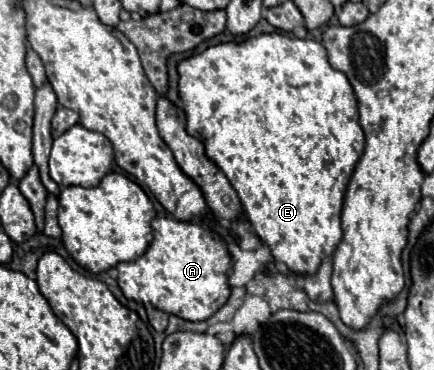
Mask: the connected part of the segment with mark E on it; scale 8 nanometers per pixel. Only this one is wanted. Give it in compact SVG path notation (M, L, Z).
M270 32L270 34L260 34L242 42L222 42L208 46L200 54L192 54L184 60L178 62L178 92L184 102L184 114L186 114L186 132L200 138L204 144L206 156L226 174L230 184L240 196L240 202L244 206L244 212L254 226L256 234L260 240L270 248L274 262L284 262L292 272L296 274L312 274L320 266L320 260L324 256L332 256L336 246L342 240L342 228L340 228L340 210L342 210L342 194L346 192L348 180L354 172L356 162L360 160L364 152L364 132L358 124L358 106L356 106L356 96L354 90L348 82L348 78L334 70L328 64L328 54L326 48L316 42L316 40L300 40L294 36L286 36L280 32Z

